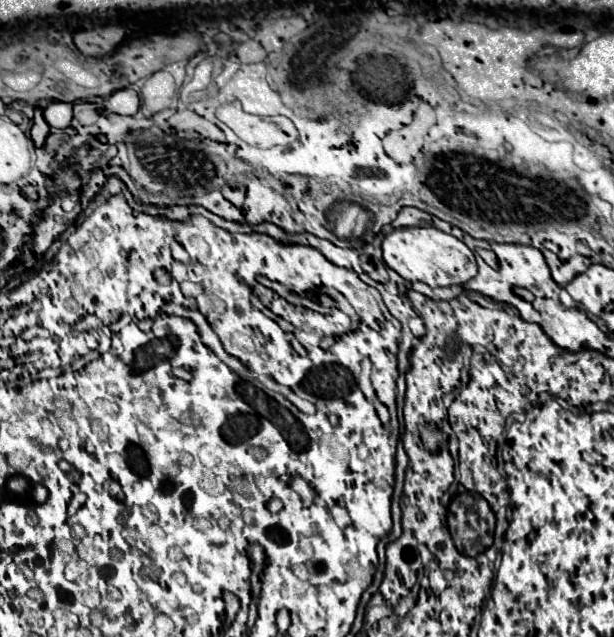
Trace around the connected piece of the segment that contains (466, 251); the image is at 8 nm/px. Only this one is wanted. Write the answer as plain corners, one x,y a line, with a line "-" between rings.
401,227
383,239
383,259
406,281
427,281
427,285
463,285
477,275
473,251
453,235
435,227

